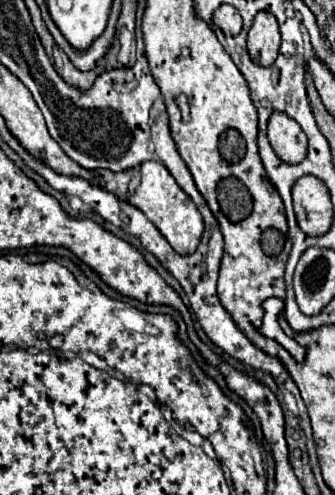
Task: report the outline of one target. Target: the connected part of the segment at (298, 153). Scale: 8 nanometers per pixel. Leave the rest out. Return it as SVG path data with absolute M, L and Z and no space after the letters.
M273 113L269 119L269 143L279 159L285 163L301 163L307 157L307 137L301 131L299 123L287 117L285 113Z

